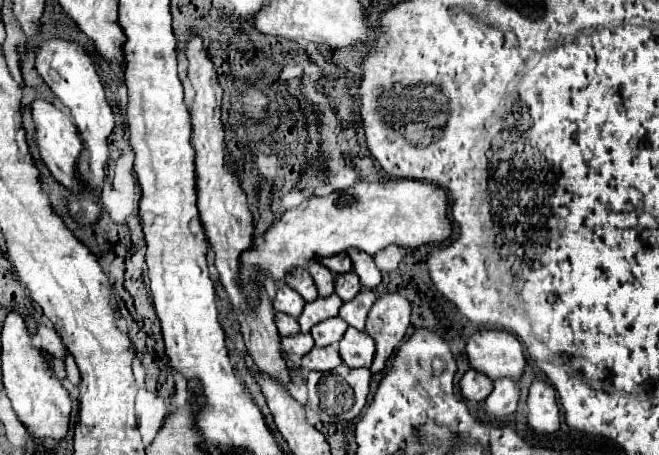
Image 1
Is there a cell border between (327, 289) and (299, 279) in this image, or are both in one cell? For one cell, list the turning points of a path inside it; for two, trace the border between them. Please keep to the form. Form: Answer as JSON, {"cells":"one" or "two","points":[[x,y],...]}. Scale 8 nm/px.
{"cells":"two","points":[[307,267],[310,276],[313,278],[315,287],[317,288],[318,296]]}

